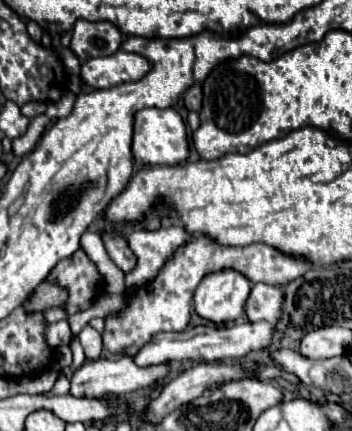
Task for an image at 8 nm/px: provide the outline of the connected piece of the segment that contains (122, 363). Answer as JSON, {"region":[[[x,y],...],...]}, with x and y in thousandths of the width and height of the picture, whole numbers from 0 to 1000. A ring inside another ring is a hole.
{"region":[[[364,826],[250,835],[250,840],[239,840],[239,845],[205,868],[205,877],[199,877],[199,914],[205,914],[205,919],[278,923],[278,919],[295,919],[295,914],[307,914],[307,910],[318,910],[318,914],[352,914],[352,910],[375,910],[375,905],[409,905],[409,900],[426,900],[426,896],[438,896],[443,886],[466,882],[472,868],[477,868],[477,849],[472,849],[472,845],[398,854],[398,849],[386,849]]]}

